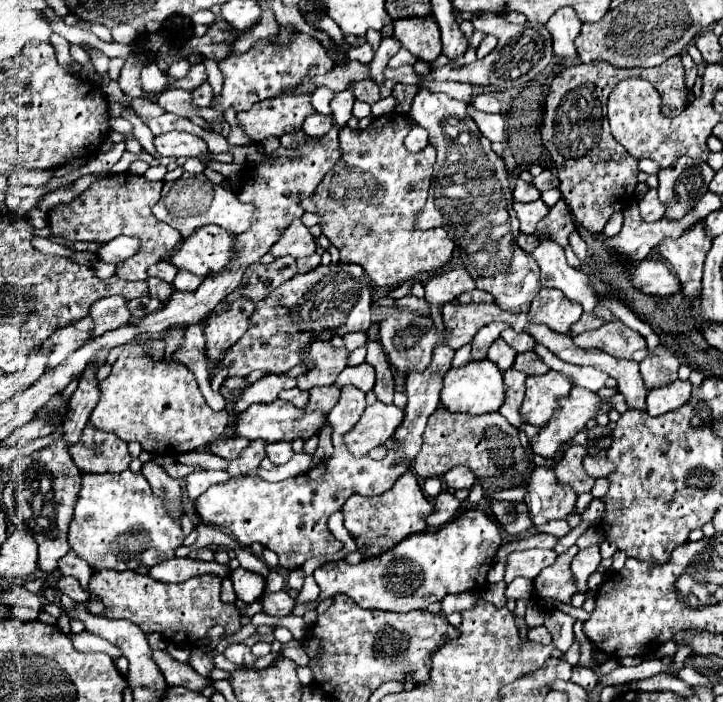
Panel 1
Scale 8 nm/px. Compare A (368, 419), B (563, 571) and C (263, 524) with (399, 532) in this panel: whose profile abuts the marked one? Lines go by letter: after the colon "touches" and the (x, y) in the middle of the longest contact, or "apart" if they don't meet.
A: apart
B: apart
C: touches (373, 495)

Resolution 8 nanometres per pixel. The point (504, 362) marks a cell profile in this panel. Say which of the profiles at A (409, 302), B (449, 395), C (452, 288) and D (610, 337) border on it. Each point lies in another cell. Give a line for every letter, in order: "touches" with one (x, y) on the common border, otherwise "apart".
A: apart
B: touches (494, 364)
C: apart
D: apart

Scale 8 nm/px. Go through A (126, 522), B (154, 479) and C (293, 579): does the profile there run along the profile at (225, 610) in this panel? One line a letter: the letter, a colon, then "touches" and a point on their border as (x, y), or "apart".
A: touches (114, 570)
B: apart
C: apart

